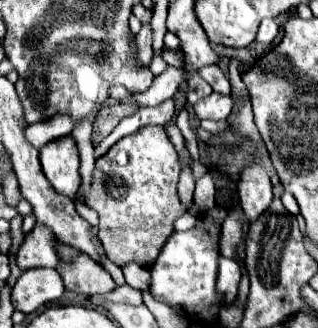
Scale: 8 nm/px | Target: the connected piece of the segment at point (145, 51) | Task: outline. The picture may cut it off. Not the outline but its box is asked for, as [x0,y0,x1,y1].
[136,23,152,69]

